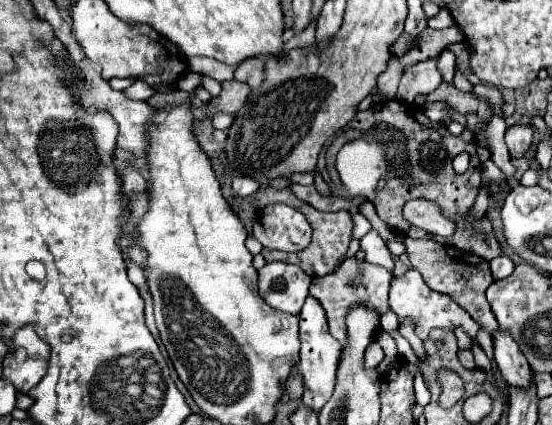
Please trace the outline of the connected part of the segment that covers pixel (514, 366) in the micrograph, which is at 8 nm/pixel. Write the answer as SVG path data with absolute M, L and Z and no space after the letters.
M498 330L494 334L494 360L498 364L502 378L508 382L508 386L514 386L514 388L532 386L534 372L530 370L518 344L514 344L514 338L504 330Z

